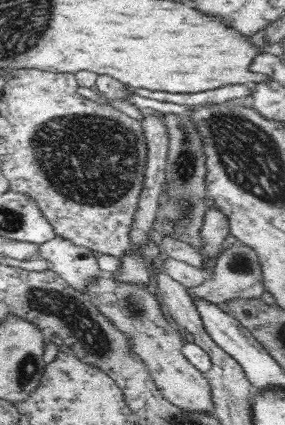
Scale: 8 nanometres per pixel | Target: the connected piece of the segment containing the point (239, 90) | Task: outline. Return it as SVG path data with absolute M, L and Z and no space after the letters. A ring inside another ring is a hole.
M122 85L124 91L132 93L132 95L140 95L146 99L156 99L162 103L176 103L176 105L186 105L186 107L194 107L194 105L208 105L208 103L224 103L230 99L246 99L250 101L254 95L254 87L248 85L224 85L218 89L210 89L210 91L200 91L200 93L170 93L170 91L150 91L144 87L128 87Z

